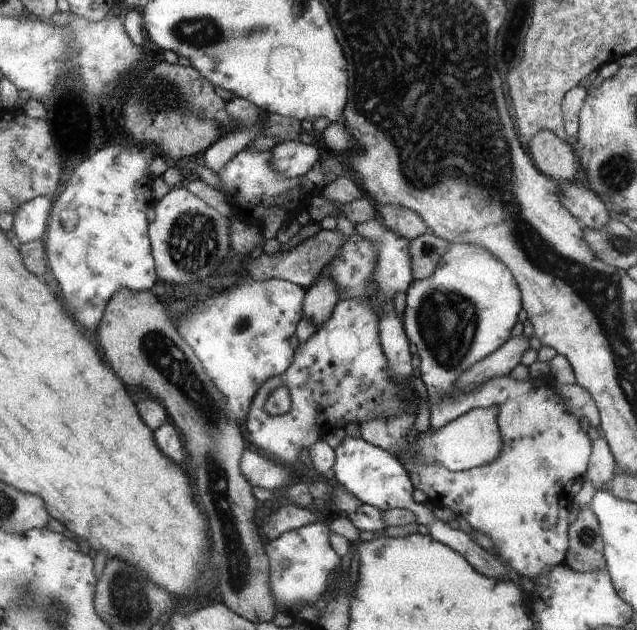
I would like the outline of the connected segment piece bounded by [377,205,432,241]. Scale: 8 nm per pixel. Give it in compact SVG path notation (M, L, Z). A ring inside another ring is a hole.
M382 205L377 210L378 217L387 227L410 241L432 232L416 212L405 207Z

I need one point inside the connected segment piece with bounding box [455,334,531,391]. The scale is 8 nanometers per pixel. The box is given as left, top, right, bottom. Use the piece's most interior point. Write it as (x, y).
(502, 362)

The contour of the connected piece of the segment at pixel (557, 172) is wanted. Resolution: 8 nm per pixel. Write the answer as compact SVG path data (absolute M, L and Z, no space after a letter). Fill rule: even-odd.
M544 130L538 132L525 147L541 174L556 182L573 181L578 170L578 158L564 140Z

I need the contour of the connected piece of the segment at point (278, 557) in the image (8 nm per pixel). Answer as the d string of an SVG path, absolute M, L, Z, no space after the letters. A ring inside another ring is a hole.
M327 521L313 523L300 529L282 534L278 539L272 540L270 544L266 544L266 554L270 558L270 566L272 566L271 586L273 598L275 599L279 611L288 612L284 609L284 605L294 607L304 602L304 604L314 604L318 598L322 599L324 593L330 586L331 578L336 572L340 572L340 568L345 564L345 559L332 547L332 540L329 538L329 526Z

